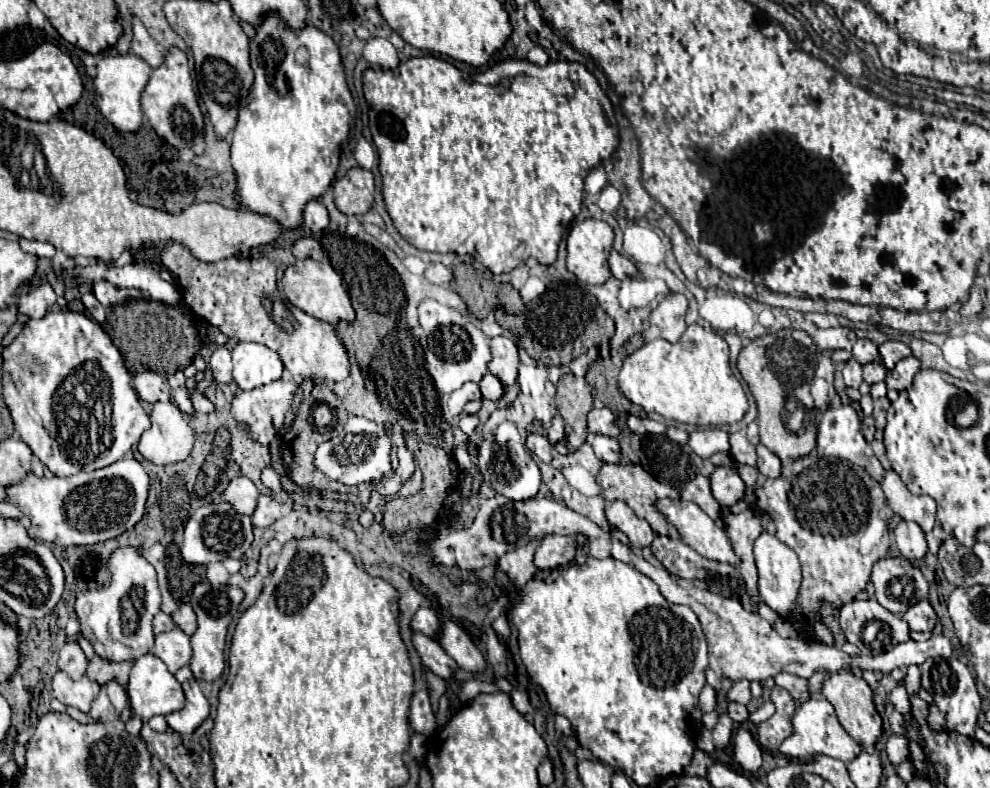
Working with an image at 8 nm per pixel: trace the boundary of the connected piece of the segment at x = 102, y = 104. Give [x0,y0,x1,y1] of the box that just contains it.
[96,54,152,132]

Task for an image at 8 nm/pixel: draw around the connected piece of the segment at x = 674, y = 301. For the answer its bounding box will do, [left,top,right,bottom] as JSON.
[650,294,688,342]

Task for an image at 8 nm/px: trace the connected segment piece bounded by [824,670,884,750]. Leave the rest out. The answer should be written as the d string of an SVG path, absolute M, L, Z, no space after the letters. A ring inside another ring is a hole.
M842 670L838 674L832 674L826 682L824 682L824 696L828 698L828 702L832 702L836 714L838 714L838 720L840 724L844 726L844 730L856 740L860 742L862 748L868 748L868 750L874 750L876 748L876 742L880 740L882 736L882 716L876 712L876 706L874 706L874 698L872 698L872 690L870 686L866 684L866 680L854 676L852 672L848 670Z

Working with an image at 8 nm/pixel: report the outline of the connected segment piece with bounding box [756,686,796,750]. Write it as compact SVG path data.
M778 686L772 688L770 700L774 702L776 712L774 712L774 716L770 716L768 720L758 724L756 734L758 734L760 746L764 746L768 750L776 750L780 746L780 742L784 742L784 738L788 738L788 734L792 734L792 714L796 710L796 704L790 698L790 694Z

